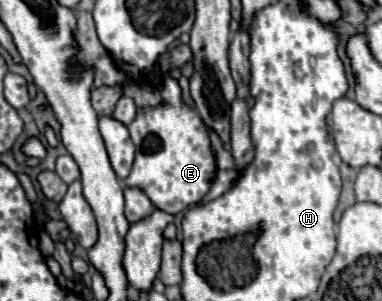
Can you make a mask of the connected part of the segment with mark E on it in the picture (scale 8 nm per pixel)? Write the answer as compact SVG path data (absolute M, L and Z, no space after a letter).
M162 76L162 102L158 106L138 108L136 118L128 124L136 144L136 160L124 186L140 186L152 204L168 214L178 214L192 204L198 204L210 190L216 176L216 158L210 148L210 138L198 112L182 100L182 88L176 78Z

